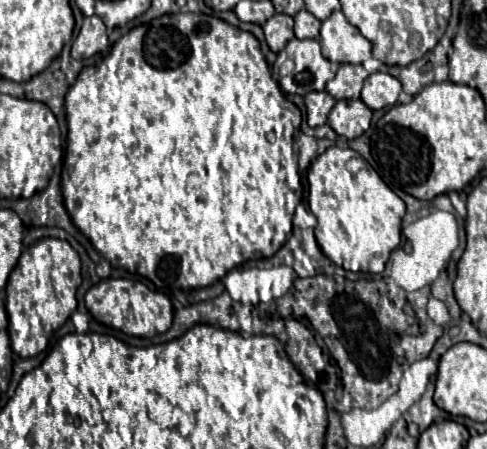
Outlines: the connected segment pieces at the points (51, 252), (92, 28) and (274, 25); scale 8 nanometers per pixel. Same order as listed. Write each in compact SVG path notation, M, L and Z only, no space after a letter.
M44 238L22 252L5 287L10 346L20 358L36 356L47 348L50 334L76 310L76 292L80 282L80 258L68 242Z
M98 16L84 18L78 38L72 44L72 58L84 60L97 53L106 53L110 47L108 32Z
M274 14L266 24L264 24L264 34L266 42L272 52L280 52L292 38L294 38L294 20L286 14Z

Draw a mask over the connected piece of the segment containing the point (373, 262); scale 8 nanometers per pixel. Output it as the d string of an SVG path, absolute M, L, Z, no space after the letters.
M330 146L324 154L316 156L310 164L308 170L308 206L310 212L316 216L316 242L320 246L320 250L336 264L342 266L350 272L370 272L370 274L380 274L386 266L386 260L390 256L390 252L394 248L400 246L400 238L402 238L402 218L406 212L406 204L384 184L384 180L374 172L374 170L360 170L358 176L352 176L346 170L346 162L356 156L354 150L346 148L338 148L338 146Z

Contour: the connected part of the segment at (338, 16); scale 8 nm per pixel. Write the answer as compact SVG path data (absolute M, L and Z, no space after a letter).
M334 12L322 22L322 56L334 64L362 64L372 58L372 44L354 28L342 12Z

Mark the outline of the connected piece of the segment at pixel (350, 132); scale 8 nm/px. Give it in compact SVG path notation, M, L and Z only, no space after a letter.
M340 100L332 108L328 124L336 134L344 136L346 140L354 140L368 130L370 118L372 110L362 100Z

